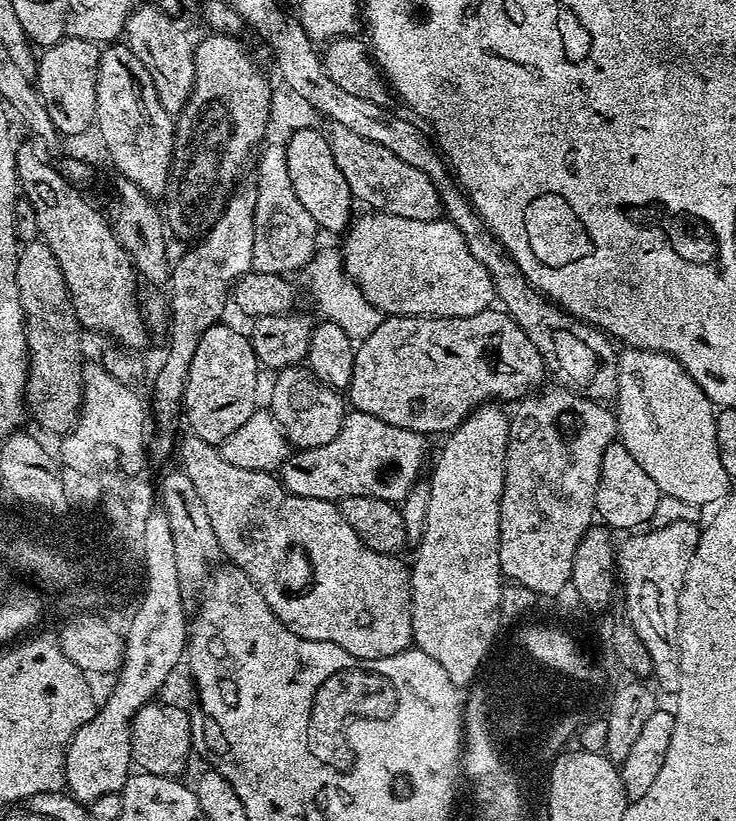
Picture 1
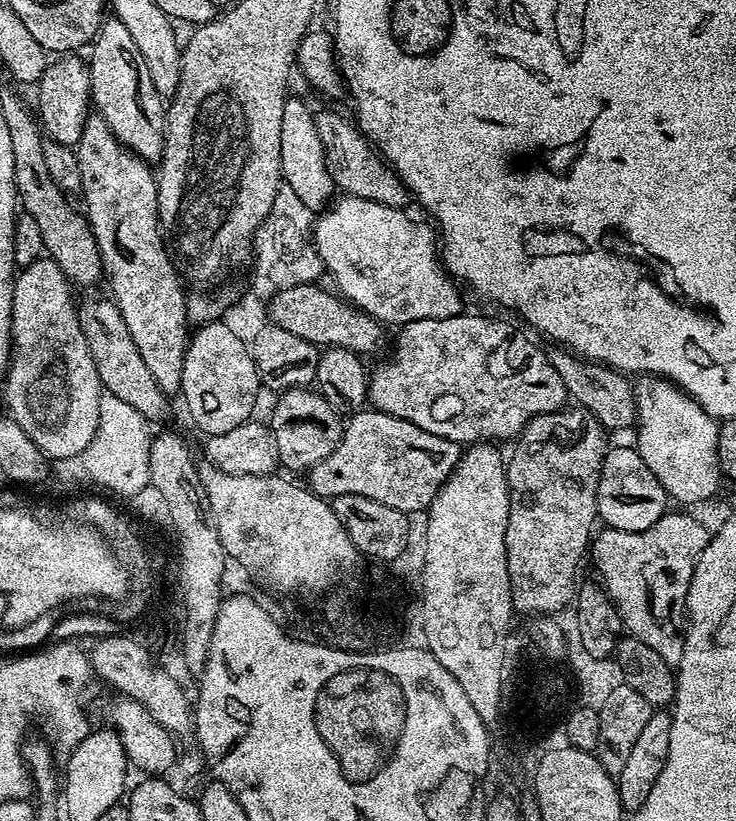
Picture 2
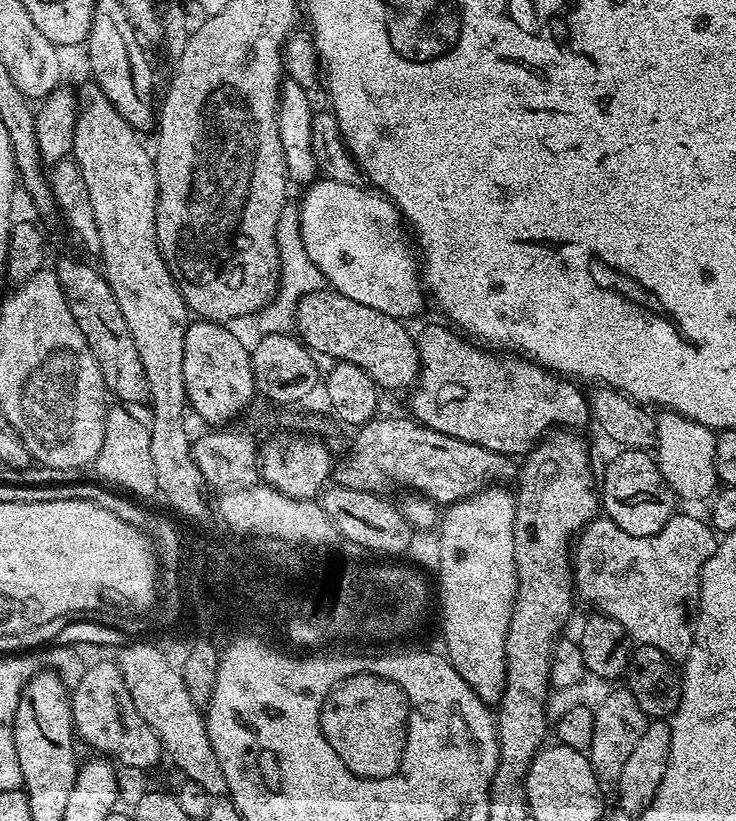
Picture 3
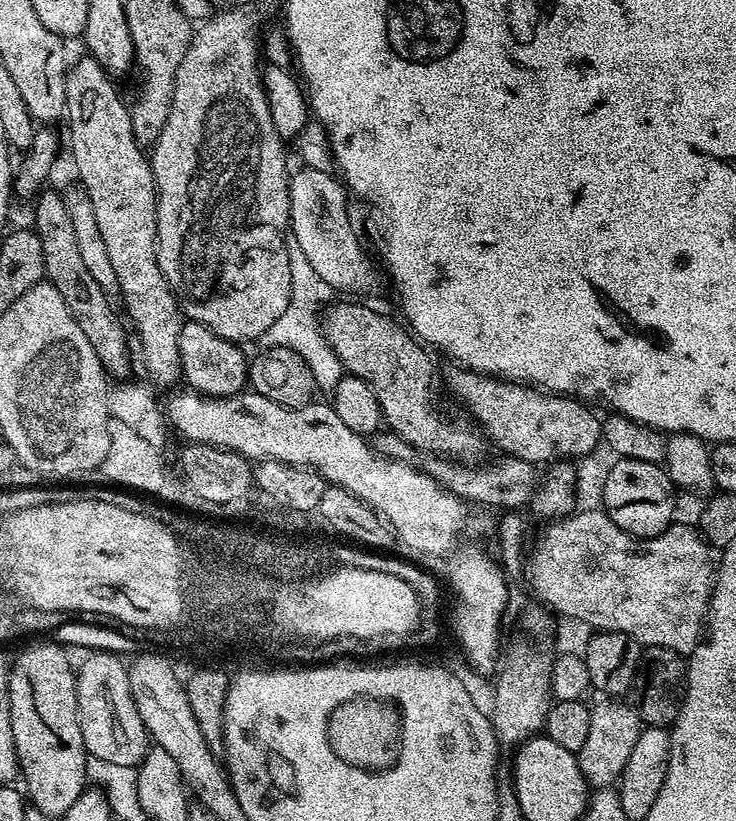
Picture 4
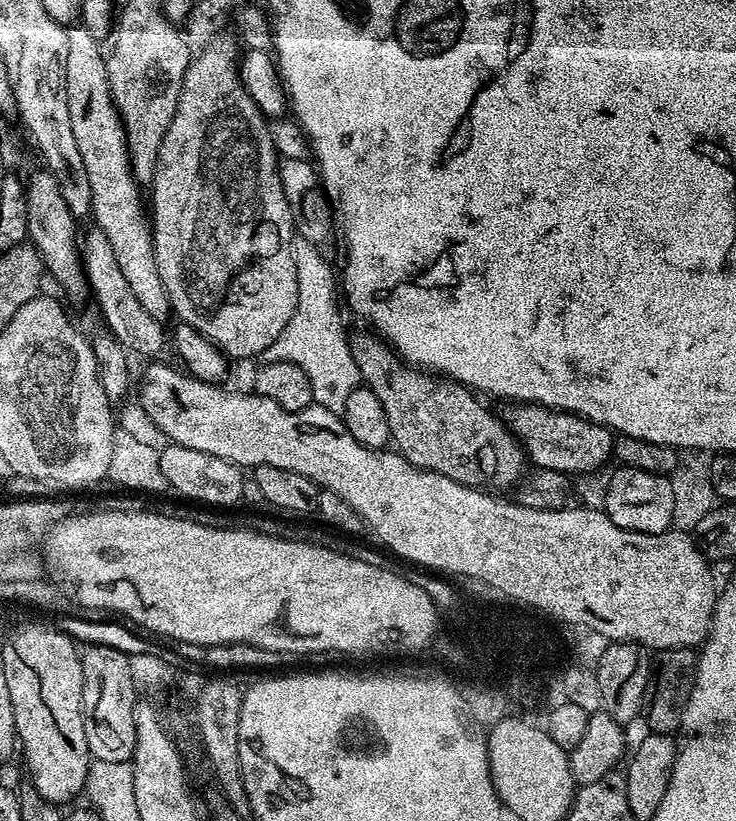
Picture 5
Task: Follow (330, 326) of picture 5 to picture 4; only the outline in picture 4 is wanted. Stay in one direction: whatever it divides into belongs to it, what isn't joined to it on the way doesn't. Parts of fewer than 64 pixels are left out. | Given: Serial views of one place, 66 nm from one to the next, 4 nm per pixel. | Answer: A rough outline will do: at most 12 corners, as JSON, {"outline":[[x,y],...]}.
{"outline":[[289,243],[290,304],[264,332],[310,366],[317,389],[346,374],[325,342],[322,309],[334,290]]}

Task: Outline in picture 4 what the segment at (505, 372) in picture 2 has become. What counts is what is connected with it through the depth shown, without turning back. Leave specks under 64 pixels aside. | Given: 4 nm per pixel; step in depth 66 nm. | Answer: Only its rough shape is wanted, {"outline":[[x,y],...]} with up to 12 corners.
{"outline":[[456,370],[452,392],[505,456],[576,462],[602,444],[585,401]]}

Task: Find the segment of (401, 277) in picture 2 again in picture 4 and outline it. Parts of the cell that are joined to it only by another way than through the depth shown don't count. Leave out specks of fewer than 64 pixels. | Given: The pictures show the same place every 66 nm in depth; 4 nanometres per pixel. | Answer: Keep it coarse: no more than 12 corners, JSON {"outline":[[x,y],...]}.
{"outline":[[333,173],[289,177],[289,233],[335,291],[376,272]]}

